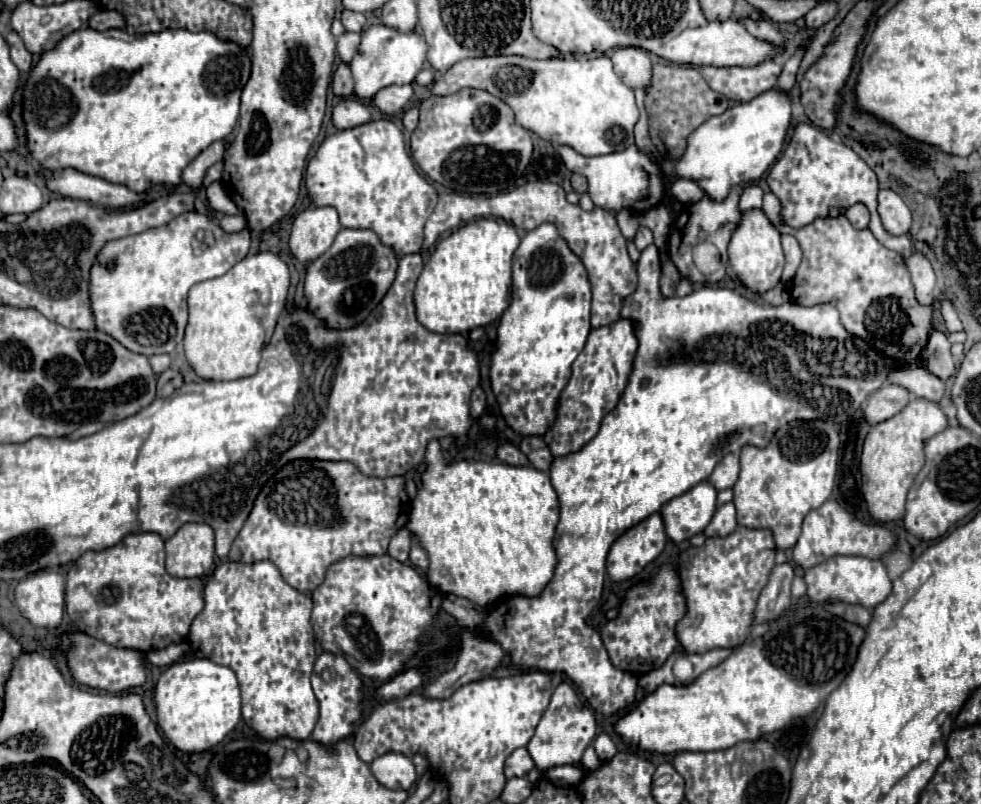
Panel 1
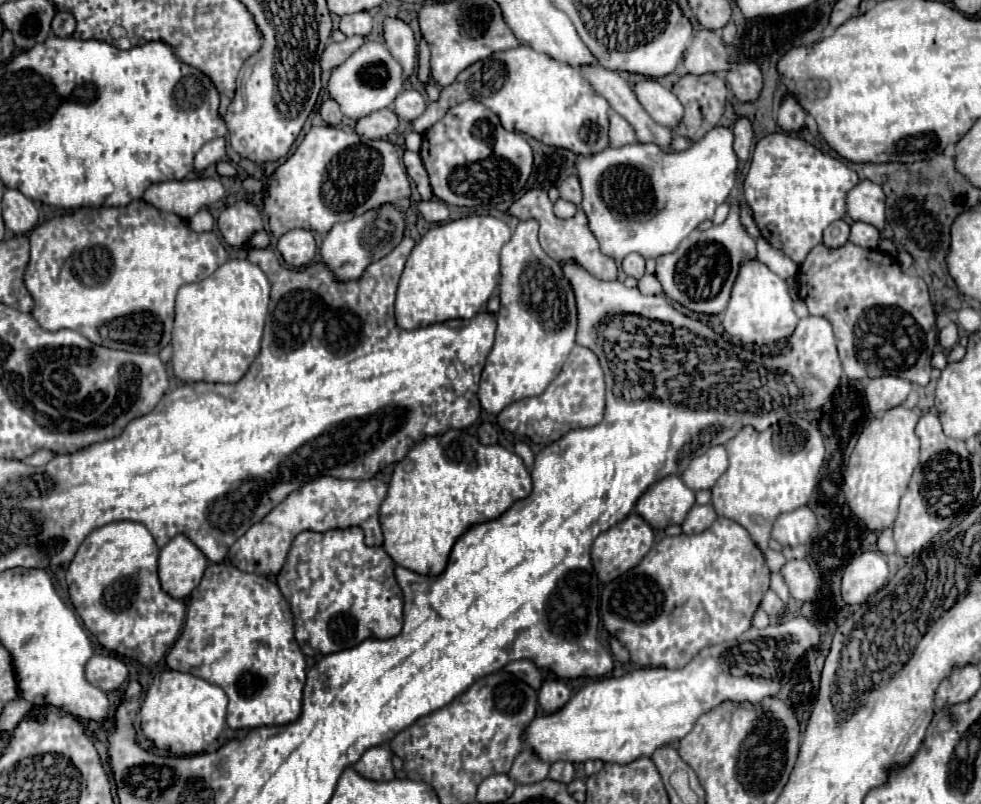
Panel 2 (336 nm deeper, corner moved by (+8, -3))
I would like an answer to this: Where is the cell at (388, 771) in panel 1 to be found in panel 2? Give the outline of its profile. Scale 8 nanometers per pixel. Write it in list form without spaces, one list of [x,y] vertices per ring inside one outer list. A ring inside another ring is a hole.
[[[381,746],[369,748],[353,768],[367,780],[393,780],[395,778],[391,752]]]

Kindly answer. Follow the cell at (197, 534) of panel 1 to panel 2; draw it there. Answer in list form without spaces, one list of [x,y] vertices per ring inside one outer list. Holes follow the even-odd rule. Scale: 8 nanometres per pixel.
[[[177,534],[159,554],[159,580],[163,590],[173,598],[187,598],[201,582],[207,568],[205,554],[185,536]]]

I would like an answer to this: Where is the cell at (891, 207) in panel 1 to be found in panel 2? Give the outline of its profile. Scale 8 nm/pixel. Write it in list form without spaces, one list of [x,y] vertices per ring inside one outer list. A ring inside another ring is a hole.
[[[861,180],[857,188],[849,190],[847,214],[851,220],[861,220],[875,226],[881,234],[885,230],[885,194],[883,188],[871,180]]]

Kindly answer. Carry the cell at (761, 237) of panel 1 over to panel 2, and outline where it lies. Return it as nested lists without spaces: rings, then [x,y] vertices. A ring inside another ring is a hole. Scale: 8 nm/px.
[[[759,260],[741,262],[737,280],[731,290],[731,300],[723,316],[723,328],[727,334],[737,336],[743,344],[751,342],[763,346],[769,342],[783,342],[791,336],[799,320],[793,312],[791,302],[793,300],[791,300],[789,284],[781,280],[775,272],[771,272],[763,262]]]

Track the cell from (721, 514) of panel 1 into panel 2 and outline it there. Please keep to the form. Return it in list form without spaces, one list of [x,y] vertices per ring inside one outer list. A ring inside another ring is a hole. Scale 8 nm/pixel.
[[[695,504],[689,512],[689,516],[685,518],[685,526],[681,526],[681,528],[685,534],[699,534],[699,532],[709,530],[715,520],[717,520],[717,512],[711,504],[705,504],[705,506]]]

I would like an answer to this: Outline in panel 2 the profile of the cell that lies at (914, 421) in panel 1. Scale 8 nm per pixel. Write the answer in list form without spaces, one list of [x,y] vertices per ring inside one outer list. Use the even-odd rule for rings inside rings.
[[[903,406],[891,408],[883,416],[871,420],[871,424],[861,432],[857,440],[845,472],[843,492],[853,514],[859,516],[869,530],[881,532],[891,528],[895,522],[899,500],[911,480],[913,470],[919,464],[919,440],[915,434],[919,418],[921,416],[917,410]]]

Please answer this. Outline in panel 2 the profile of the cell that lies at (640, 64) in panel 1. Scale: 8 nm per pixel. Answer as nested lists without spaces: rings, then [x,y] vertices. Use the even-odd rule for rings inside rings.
[[[653,78],[639,80],[635,84],[635,96],[639,104],[649,112],[649,116],[653,116],[653,120],[657,120],[661,126],[673,128],[673,124],[677,124],[677,120],[683,116],[683,106],[677,96],[673,96],[669,88],[661,86]]]

